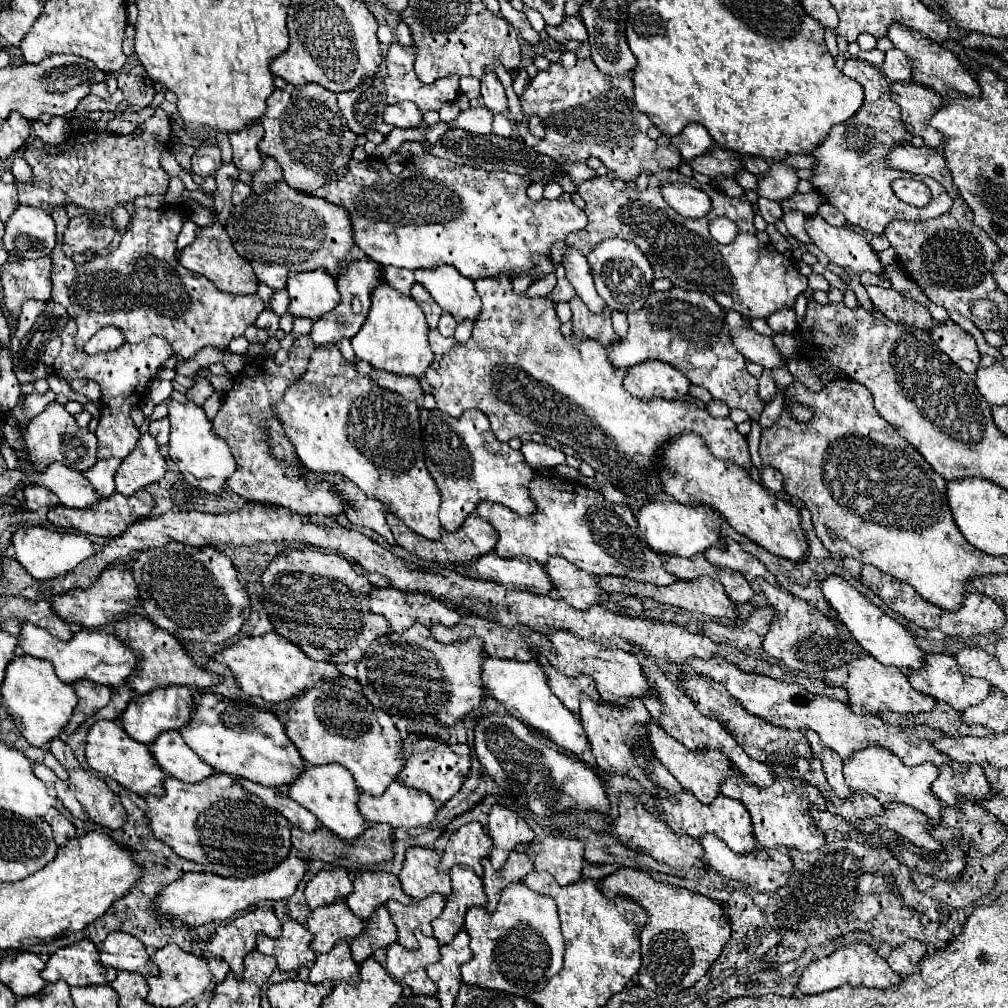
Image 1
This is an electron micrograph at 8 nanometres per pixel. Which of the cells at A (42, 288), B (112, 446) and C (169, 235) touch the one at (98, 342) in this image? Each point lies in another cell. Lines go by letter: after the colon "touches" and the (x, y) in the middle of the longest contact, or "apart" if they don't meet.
A: apart
B: touches (103, 351)
C: touches (101, 329)

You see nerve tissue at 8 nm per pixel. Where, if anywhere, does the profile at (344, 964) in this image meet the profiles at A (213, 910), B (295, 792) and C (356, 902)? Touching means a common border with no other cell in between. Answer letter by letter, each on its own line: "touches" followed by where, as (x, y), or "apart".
A: apart
B: apart
C: apart

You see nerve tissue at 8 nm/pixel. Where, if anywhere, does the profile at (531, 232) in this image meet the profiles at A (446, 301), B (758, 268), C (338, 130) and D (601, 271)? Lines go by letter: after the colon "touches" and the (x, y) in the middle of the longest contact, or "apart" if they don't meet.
A: touches (448, 265)
B: touches (583, 227)
C: touches (334, 180)
D: apart

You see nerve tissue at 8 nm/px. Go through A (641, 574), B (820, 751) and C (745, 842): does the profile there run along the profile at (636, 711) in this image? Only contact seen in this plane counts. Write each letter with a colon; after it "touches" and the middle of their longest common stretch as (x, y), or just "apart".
A: apart
B: apart
C: touches (667, 792)

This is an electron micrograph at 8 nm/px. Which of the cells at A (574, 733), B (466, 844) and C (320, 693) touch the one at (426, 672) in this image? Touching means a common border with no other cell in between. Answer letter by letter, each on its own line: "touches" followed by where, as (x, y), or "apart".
A: touches (481, 676)
B: apart
C: touches (375, 705)

